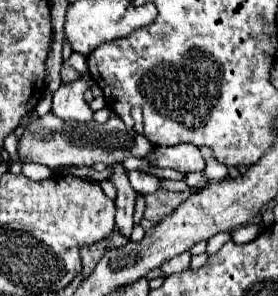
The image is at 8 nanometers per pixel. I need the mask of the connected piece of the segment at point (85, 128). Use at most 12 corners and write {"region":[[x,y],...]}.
{"region":[[53,112],[17,138],[17,160],[47,168],[115,166],[151,142],[107,124]]}

